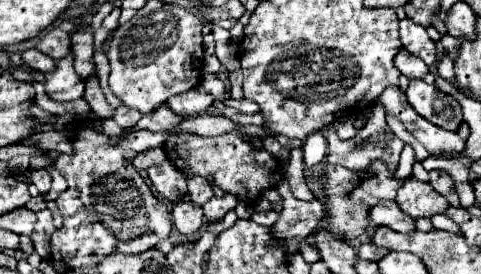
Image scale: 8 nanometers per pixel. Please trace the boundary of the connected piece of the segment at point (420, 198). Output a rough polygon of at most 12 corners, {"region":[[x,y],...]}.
{"region":[[404,180],[396,204],[412,218],[448,208],[428,182]]}

